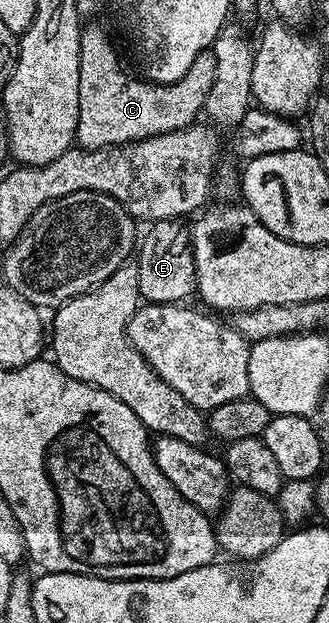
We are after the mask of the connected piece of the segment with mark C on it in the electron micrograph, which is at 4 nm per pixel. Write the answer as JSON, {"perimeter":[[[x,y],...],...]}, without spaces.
{"perimeter":[[[86,24],[82,28],[76,140],[80,148],[102,149],[108,145],[126,145],[186,129],[194,124],[202,116],[211,83],[215,83],[215,55],[212,51],[201,53],[199,59],[191,63],[191,71],[170,85],[155,85],[148,79],[138,77],[121,70],[113,45],[99,26]]]}

